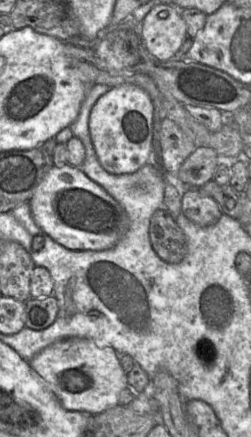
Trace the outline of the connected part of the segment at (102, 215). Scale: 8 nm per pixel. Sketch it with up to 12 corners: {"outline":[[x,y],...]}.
{"outline":[[53,166],[28,203],[70,250],[108,250],[122,206],[79,167]]}

